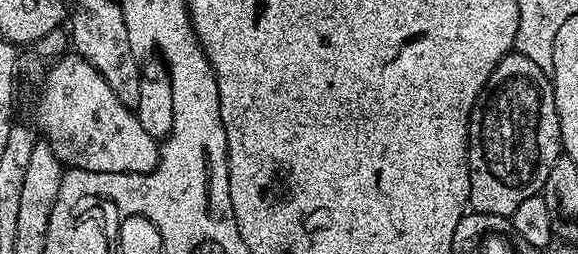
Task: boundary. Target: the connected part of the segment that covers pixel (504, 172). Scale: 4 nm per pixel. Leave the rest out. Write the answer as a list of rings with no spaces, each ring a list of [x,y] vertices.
[[[518,51],[502,57],[502,61],[492,70],[488,82],[482,88],[480,102],[475,104],[470,115],[470,202],[469,207],[476,212],[513,217],[516,206],[524,198],[532,198],[543,191],[553,164],[562,152],[560,122],[556,114],[554,85],[551,77],[540,69],[532,59]]]

